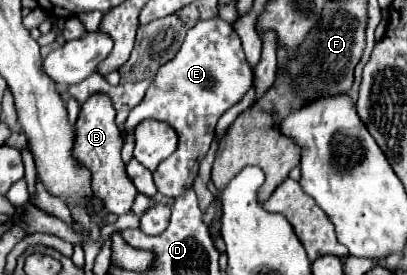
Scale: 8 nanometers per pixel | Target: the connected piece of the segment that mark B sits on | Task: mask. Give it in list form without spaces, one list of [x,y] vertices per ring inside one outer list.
[[[91,94],[89,100],[81,104],[79,118],[75,122],[75,148],[79,160],[91,170],[93,176],[93,192],[97,198],[105,200],[105,212],[125,214],[129,212],[137,190],[125,172],[125,164],[121,160],[123,136],[115,124],[115,108],[107,94]]]

